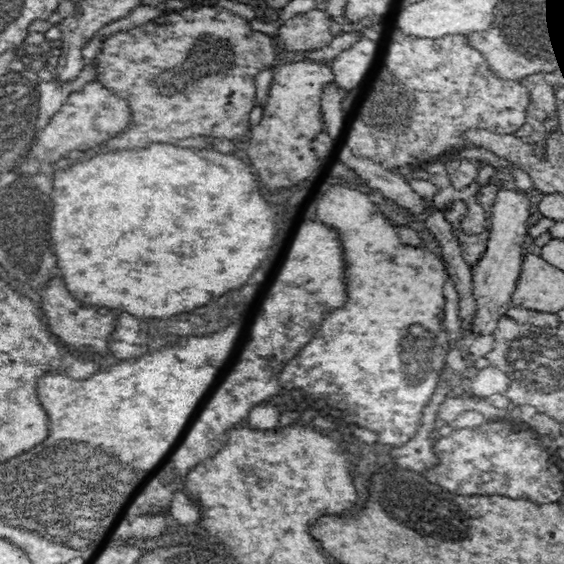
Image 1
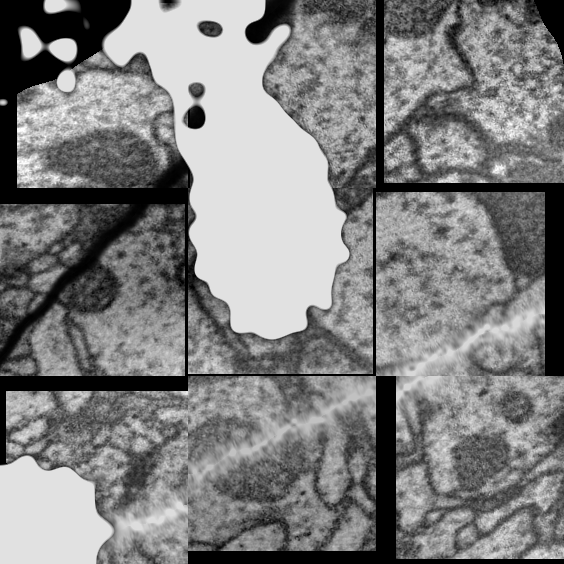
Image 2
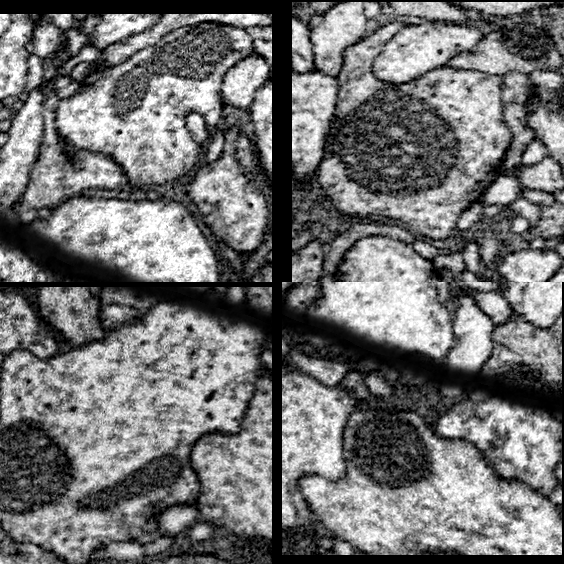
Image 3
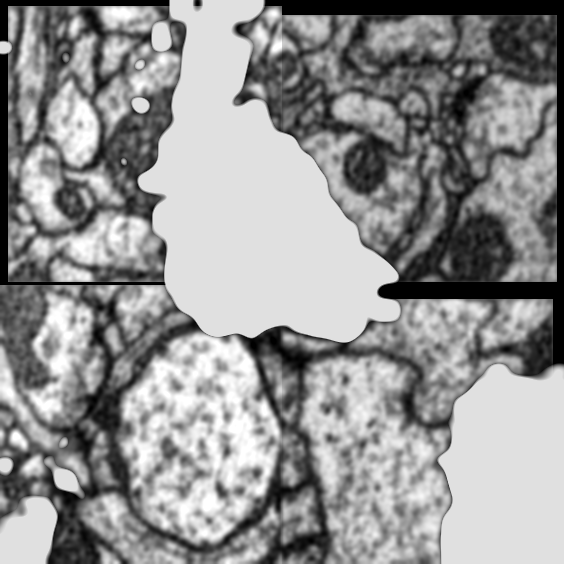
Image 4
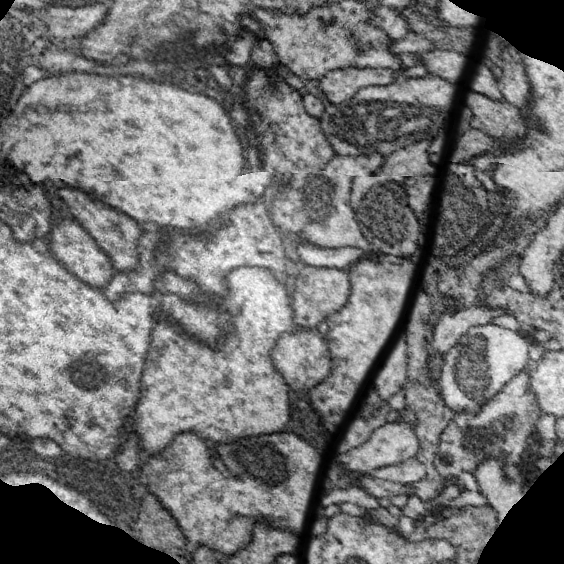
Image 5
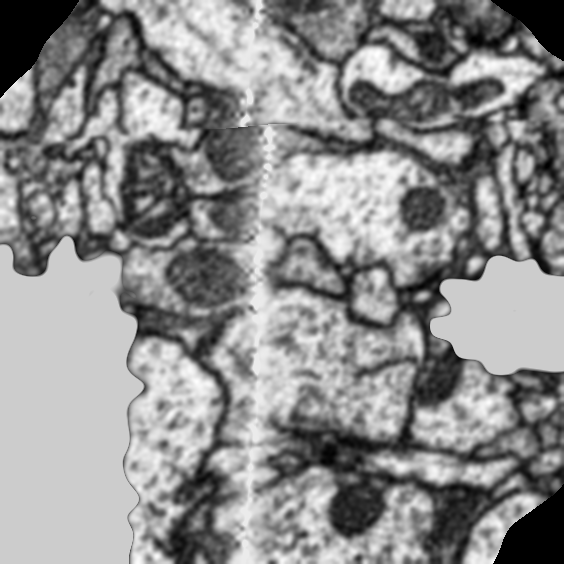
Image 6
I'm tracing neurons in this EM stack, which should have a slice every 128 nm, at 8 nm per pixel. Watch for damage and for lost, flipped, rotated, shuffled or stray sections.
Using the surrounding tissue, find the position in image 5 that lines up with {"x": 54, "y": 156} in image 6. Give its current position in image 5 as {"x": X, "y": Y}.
{"x": 386, "y": 33}

